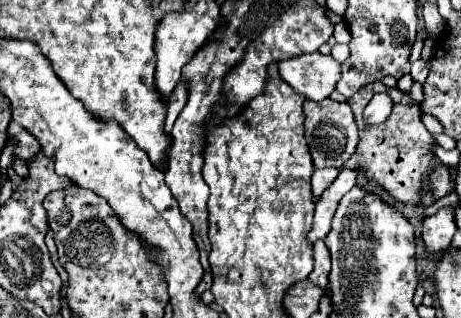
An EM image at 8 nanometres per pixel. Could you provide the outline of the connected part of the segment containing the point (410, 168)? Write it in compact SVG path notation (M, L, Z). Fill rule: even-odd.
M380 81L362 87L347 102L349 105L354 103L354 109L356 109L354 117L356 117L358 129L360 129L360 141L358 141L356 153L344 163L344 169L356 169L356 171L364 173L370 185L380 185L384 191L388 191L398 203L402 203L408 209L424 207L422 205L422 197L426 195L424 179L430 177L430 173L432 173L432 167L434 167L432 161L436 161L432 147L436 147L438 143L422 123L422 105L416 103L410 93L400 91L398 87L388 89ZM380 91L386 91L392 97L394 111L386 123L372 127L362 121L362 111L366 107L366 103L360 105L355 102L364 98L370 101L374 93L380 93Z

